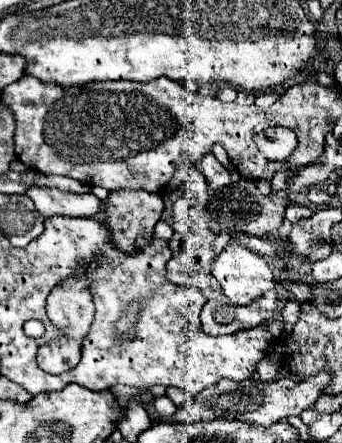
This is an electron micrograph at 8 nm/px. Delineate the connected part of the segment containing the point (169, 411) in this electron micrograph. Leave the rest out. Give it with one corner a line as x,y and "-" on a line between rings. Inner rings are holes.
167,396
155,398
153,406
155,406
155,410
157,410
157,414
159,414
161,418
171,418
171,416
175,416
175,414
179,412
177,404
175,404
175,402
171,402

